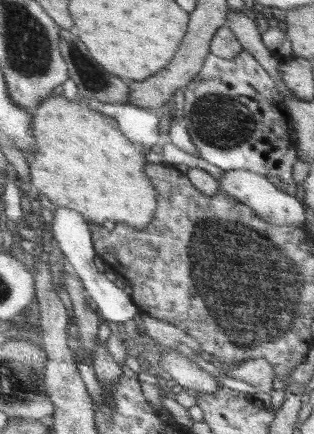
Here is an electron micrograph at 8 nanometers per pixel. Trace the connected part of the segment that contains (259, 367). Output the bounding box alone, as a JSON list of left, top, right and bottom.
[227,359,276,395]

